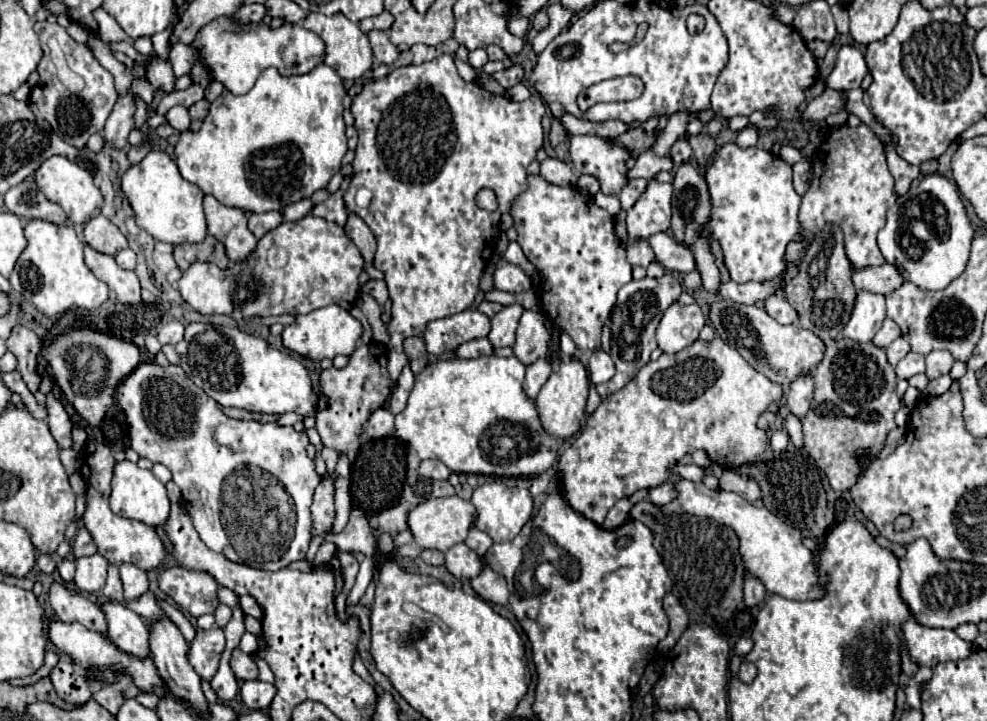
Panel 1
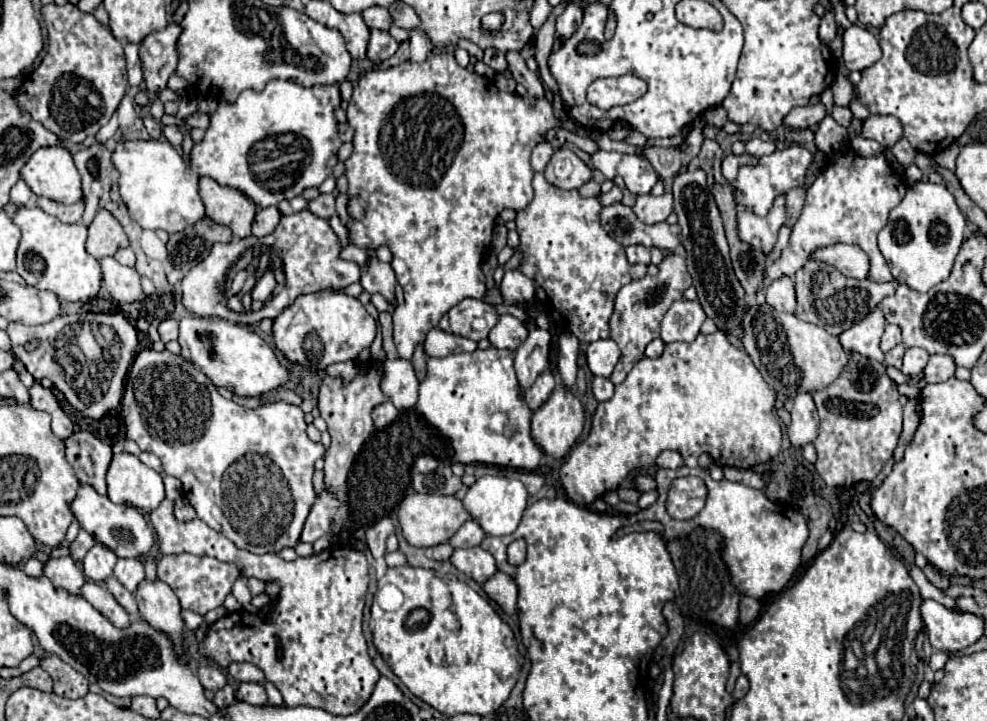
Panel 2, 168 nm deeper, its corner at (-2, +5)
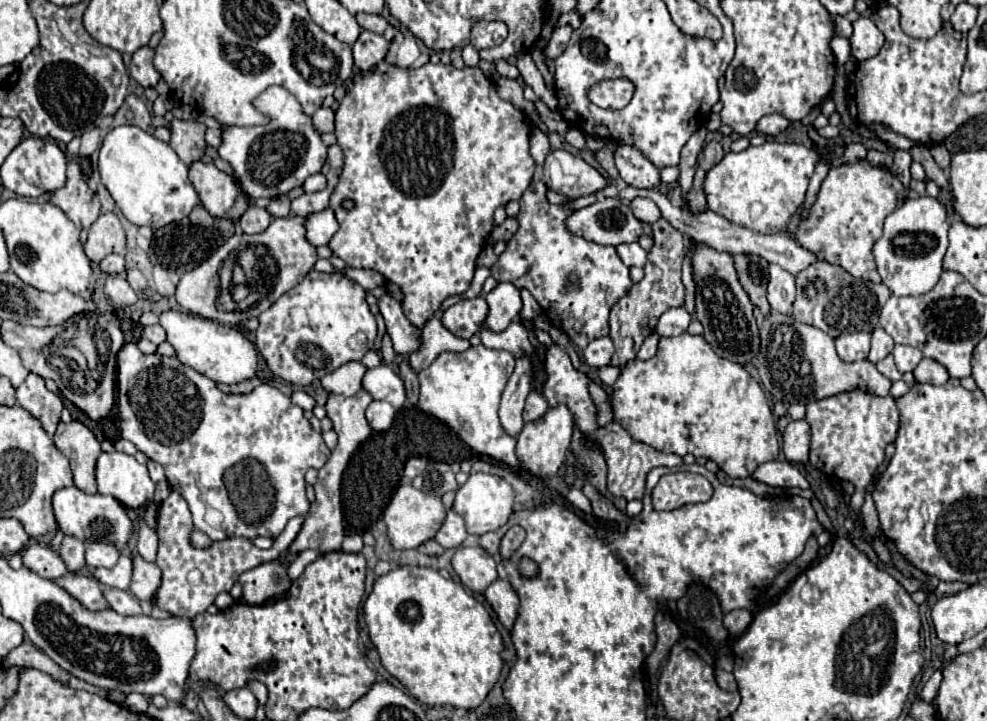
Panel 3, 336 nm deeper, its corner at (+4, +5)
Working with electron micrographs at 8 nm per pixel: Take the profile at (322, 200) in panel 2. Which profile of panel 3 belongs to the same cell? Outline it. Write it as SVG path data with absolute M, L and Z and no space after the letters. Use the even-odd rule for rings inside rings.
M321 190L321 192L313 192L313 194L303 194L299 198L295 198L291 202L291 212L295 212L297 216L309 216L309 214L315 214L315 212L321 212L327 208L329 204L329 196L331 192L329 190Z

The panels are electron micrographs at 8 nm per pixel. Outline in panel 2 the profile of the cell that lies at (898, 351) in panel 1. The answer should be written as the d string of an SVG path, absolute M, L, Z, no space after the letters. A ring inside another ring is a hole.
M899 344L899 346L895 346L893 350L889 350L887 354L885 354L885 364L887 366L893 366L893 368L901 368L901 358L903 358L903 352L905 352L905 346L903 344Z

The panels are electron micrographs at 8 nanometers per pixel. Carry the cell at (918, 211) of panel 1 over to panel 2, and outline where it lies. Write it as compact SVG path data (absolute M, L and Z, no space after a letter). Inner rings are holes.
M915 182L901 204L891 210L887 226L879 232L879 250L893 278L917 292L927 292L949 278L955 256L965 240L965 224L963 212L943 184Z

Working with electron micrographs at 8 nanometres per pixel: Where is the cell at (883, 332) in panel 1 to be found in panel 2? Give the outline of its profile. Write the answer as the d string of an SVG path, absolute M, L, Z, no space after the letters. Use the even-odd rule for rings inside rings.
M887 324L887 326L885 326L885 332L883 332L883 336L881 336L881 350L883 350L883 352L889 352L889 350L895 348L899 342L901 342L901 330L899 330L899 326Z

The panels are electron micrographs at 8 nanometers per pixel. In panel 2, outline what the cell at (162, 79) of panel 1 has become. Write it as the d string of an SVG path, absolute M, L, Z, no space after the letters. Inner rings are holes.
M169 24L165 30L147 36L139 46L139 58L143 62L143 80L149 92L159 94L167 88L169 76L177 68L177 38L181 34L179 24Z

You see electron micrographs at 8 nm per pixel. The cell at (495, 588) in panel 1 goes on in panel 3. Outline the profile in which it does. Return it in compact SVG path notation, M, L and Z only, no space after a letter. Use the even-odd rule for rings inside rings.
M495 580L487 590L485 590L487 602L493 606L497 612L499 622L511 630L513 622L517 618L517 608L519 608L519 598L513 590L513 586L507 580Z

